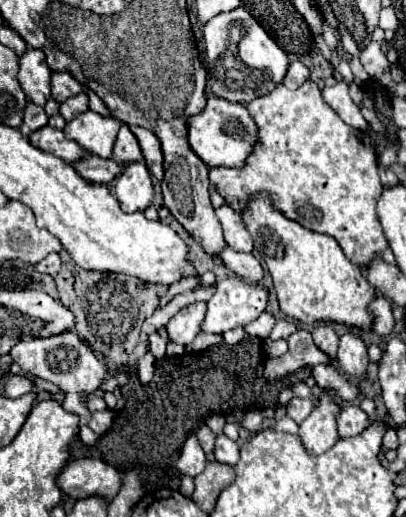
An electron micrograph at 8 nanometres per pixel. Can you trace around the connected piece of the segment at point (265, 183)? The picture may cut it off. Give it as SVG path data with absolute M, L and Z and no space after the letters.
M307 79L299 89L293 89L293 91L287 89L285 85L277 85L271 93L267 93L267 95L263 95L263 97L257 97L255 101L249 101L249 103L245 105L245 109L251 113L251 117L253 117L253 121L255 121L255 125L257 125L257 129L259 129L259 131L257 131L257 143L255 143L255 149L251 151L251 157L247 157L245 165L239 167L239 169L235 169L235 167L209 169L209 181L211 181L213 189L215 189L219 195L223 195L225 205L231 205L231 209L235 209L235 213L241 215L243 209L247 207L247 201L251 201L251 197L255 197L255 193L267 193L267 195L271 197L273 205L275 205L275 209L279 209L287 219L297 221L299 225L303 225L303 227L307 227L307 229L311 229L311 231L331 235L331 237L339 243L339 247L343 249L343 253L347 255L347 259L353 261L355 265L367 265L373 257L381 257L383 249L387 247L387 239L385 239L383 227L379 225L379 217L377 217L377 209L375 209L375 207L377 207L377 199L379 199L381 193L383 193L383 187L381 187L381 181L379 181L377 153L375 153L375 149L373 149L373 145L371 145L371 137L369 137L365 131L353 129L351 125L343 123L343 121L339 119L339 115L323 101L317 83L311 81L311 79Z

